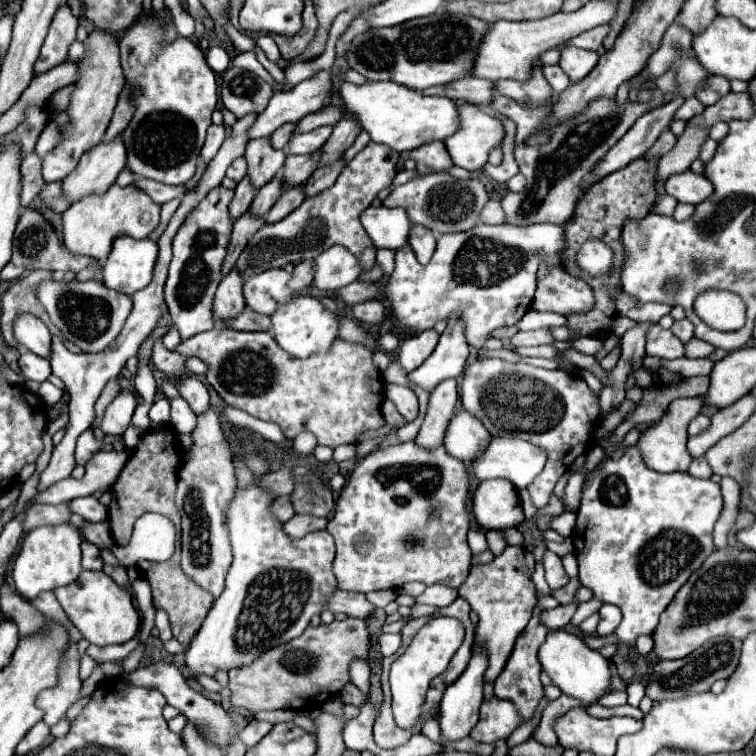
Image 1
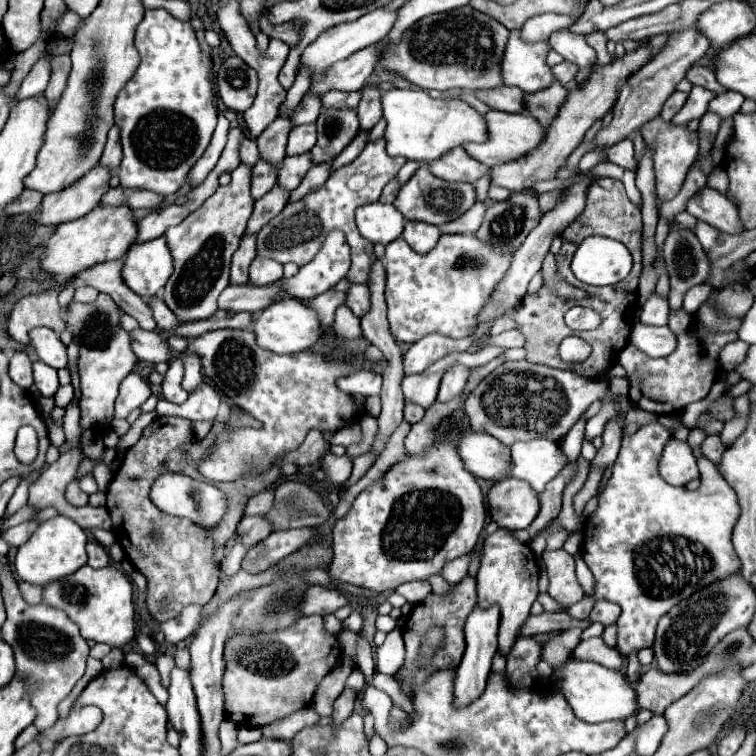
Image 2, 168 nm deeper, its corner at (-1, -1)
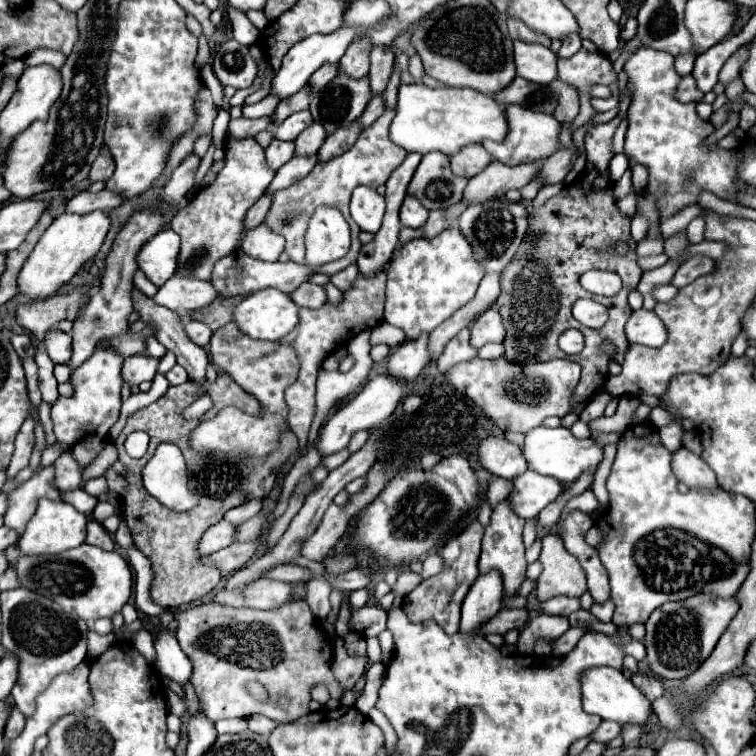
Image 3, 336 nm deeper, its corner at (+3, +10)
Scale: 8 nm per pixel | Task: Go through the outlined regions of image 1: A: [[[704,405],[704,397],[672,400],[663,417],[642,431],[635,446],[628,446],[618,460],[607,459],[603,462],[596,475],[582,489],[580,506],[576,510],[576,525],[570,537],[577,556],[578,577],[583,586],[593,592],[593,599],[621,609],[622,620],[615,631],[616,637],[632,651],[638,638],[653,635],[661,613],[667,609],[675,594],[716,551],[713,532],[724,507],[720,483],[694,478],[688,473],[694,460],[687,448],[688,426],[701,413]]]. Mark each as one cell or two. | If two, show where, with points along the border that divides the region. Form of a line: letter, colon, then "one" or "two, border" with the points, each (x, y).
A: two, border (636, 444), (642, 459), (652, 469), (659, 472), (687, 472)

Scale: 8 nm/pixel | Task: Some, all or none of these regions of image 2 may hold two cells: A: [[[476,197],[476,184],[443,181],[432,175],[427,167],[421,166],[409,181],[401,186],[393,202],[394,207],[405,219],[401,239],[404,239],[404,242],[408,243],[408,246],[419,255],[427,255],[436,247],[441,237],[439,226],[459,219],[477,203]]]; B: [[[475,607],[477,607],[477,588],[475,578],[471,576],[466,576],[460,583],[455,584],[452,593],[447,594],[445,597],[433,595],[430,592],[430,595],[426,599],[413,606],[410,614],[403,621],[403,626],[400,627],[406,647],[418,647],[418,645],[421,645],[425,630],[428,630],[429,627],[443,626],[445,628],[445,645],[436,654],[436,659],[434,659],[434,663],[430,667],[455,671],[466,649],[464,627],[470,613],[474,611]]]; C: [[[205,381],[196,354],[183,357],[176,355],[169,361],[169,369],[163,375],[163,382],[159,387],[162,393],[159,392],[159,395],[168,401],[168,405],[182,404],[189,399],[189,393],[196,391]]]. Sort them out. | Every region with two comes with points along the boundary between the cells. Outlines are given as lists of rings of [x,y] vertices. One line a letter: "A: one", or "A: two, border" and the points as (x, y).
A: two, border (405, 222), (427, 222), (438, 227)
B: one
C: two, border (182, 357), (183, 375), (180, 385), (188, 393)

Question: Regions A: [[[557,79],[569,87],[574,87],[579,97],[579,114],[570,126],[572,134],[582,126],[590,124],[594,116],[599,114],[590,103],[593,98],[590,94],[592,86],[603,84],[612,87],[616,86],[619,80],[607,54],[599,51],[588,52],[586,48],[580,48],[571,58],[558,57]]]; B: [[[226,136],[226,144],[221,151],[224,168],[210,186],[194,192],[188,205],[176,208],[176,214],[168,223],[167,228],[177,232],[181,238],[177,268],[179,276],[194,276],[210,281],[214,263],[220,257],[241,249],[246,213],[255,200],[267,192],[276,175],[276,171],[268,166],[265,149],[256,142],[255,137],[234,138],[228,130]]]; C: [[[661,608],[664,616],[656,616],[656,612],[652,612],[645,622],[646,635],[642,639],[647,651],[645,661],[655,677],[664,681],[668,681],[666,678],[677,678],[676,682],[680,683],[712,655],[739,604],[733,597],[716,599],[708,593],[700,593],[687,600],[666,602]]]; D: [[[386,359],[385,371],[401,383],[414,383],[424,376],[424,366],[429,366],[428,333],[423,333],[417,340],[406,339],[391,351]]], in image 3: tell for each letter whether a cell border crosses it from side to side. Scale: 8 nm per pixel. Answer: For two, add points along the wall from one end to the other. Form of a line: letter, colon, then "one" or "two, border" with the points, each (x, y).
A: one
B: one
C: one
D: one

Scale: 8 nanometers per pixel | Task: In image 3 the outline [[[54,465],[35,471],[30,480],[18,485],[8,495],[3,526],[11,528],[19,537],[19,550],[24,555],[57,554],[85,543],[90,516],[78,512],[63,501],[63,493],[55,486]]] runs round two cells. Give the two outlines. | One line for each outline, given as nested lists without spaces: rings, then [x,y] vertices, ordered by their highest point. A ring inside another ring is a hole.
[[[54,465],[35,471],[30,480],[18,485],[8,495],[8,508],[4,512],[3,526],[11,528],[18,537],[24,535],[26,523],[36,512],[40,498],[61,500],[63,493],[55,486]]]
[[[40,498],[37,501],[36,512],[26,523],[24,535],[19,537],[19,550],[24,555],[57,554],[76,548],[85,543],[87,523],[90,516],[78,512],[72,504],[66,501]]]

